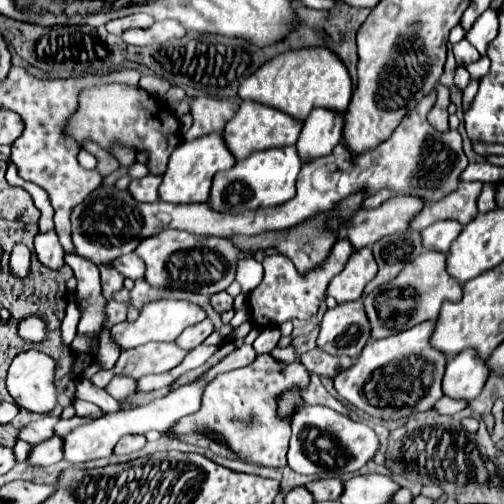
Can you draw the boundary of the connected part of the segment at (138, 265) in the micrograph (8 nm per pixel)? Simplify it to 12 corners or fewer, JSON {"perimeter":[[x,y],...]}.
{"perimeter":[[126,254],[110,264],[124,278],[144,276],[144,262],[136,254]]}

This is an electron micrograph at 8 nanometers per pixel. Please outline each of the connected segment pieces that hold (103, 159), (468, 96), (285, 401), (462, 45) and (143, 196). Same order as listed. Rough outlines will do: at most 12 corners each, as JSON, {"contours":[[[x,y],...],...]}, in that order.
{"contours":[[[88,142],[82,148],[98,158],[102,176],[118,168],[118,160],[100,146]],[[471,78],[463,91],[464,113],[470,107],[479,87],[479,80]],[[290,388],[278,398],[278,416],[288,418],[302,398],[298,388]],[[468,40],[454,44],[458,66],[468,66],[480,52]],[[160,176],[132,180],[128,192],[138,202],[158,202]]]}

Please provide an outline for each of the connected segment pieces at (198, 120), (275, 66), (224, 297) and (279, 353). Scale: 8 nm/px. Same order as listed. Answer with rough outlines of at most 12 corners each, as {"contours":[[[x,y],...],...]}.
{"contours":[[[196,98],[186,140],[222,132],[238,106],[230,100]],[[326,48],[284,52],[240,84],[242,100],[296,120],[342,114],[352,80]],[[228,292],[210,296],[210,304],[216,312],[232,308],[234,298]],[[292,345],[285,348],[276,347],[272,356],[284,363],[298,359]]]}

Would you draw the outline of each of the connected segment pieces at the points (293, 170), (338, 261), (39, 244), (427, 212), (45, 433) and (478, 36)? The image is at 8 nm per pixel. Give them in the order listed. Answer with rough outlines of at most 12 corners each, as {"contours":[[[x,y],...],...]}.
{"contours":[[[294,146],[250,154],[218,172],[210,208],[238,214],[296,194]],[[336,240],[326,264],[298,272],[282,254],[262,260],[248,296],[254,326],[318,314],[326,286],[354,246]],[[56,232],[38,234],[36,256],[44,266],[64,266]],[[460,182],[458,190],[426,204],[410,228],[440,220],[466,226],[478,214],[482,182]],[[58,416],[20,430],[20,440],[40,444],[54,434]],[[489,8],[466,32],[466,38],[484,54],[497,36],[498,12]]]}

